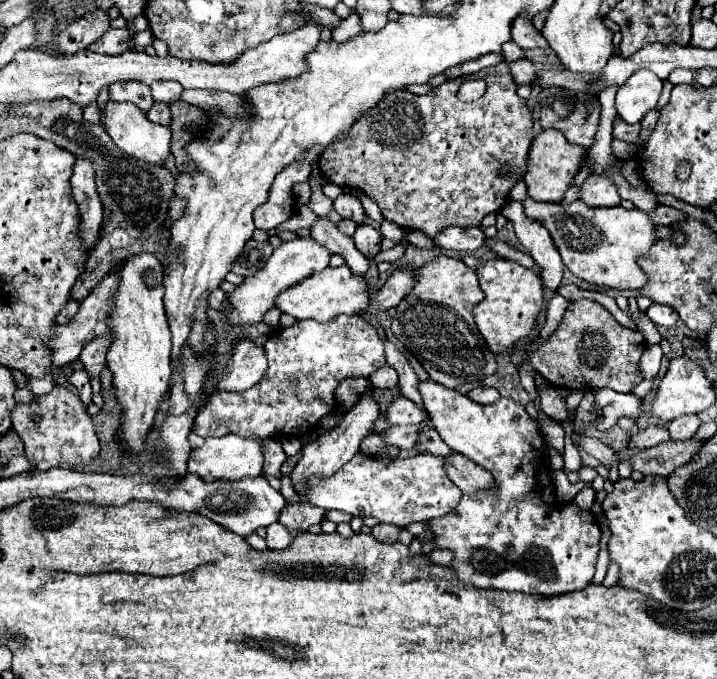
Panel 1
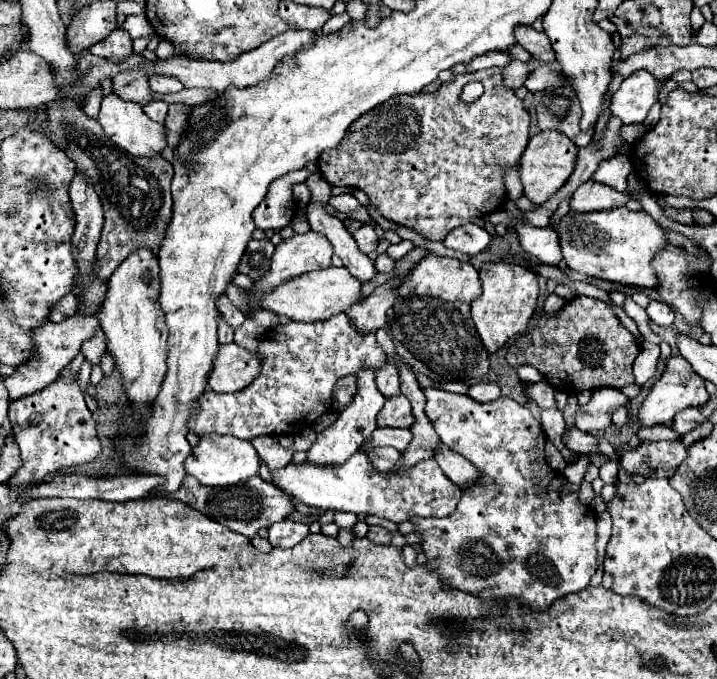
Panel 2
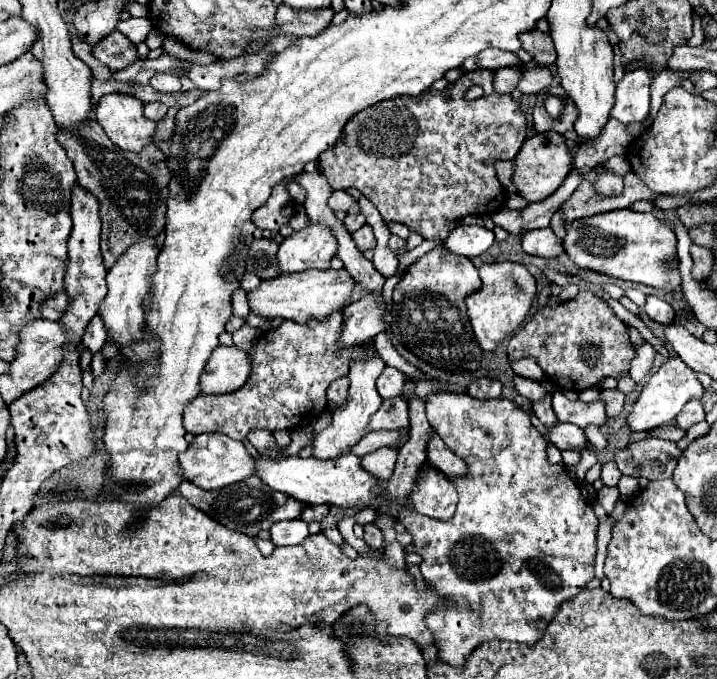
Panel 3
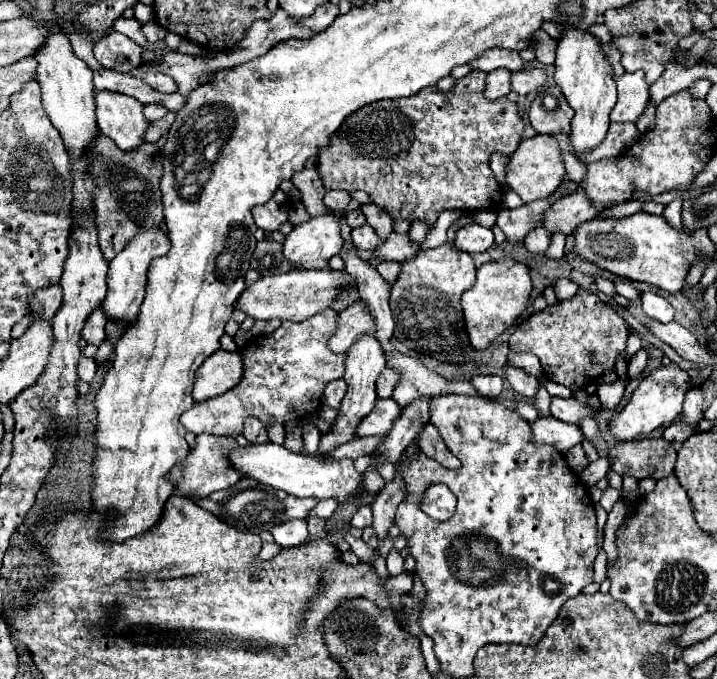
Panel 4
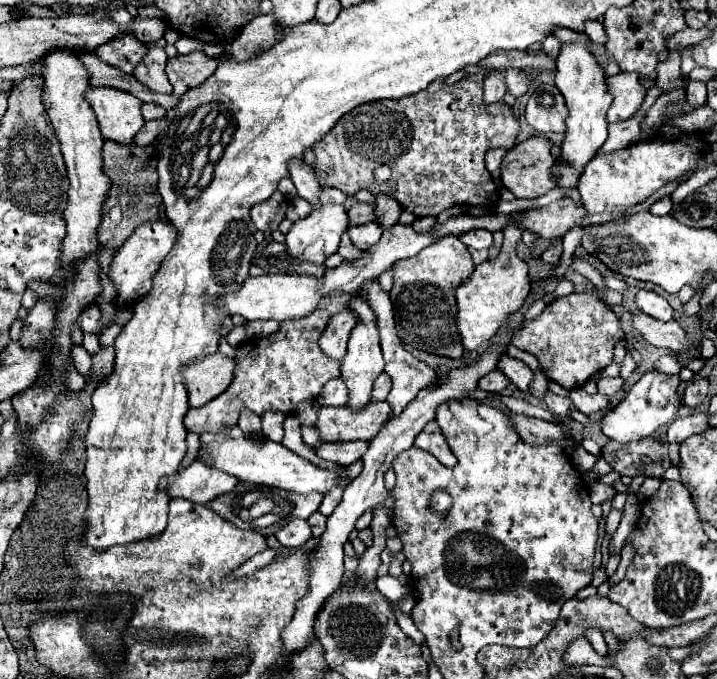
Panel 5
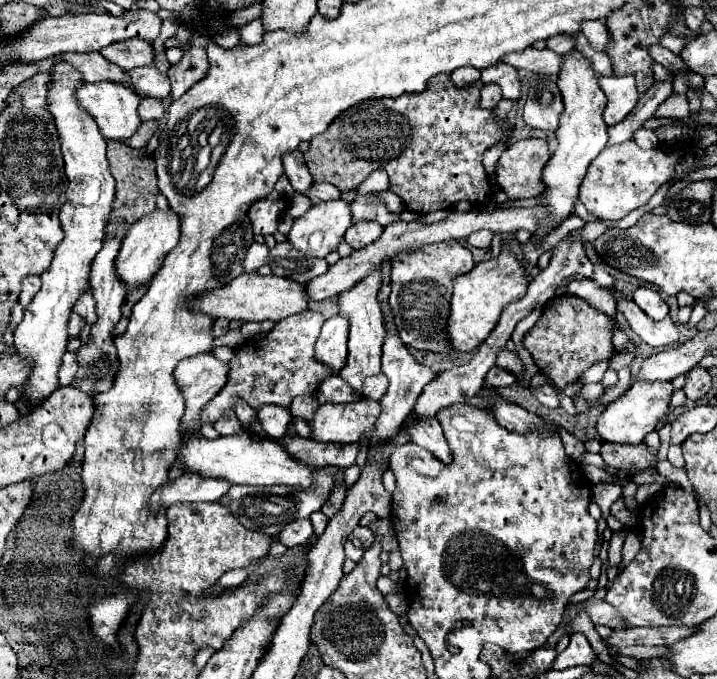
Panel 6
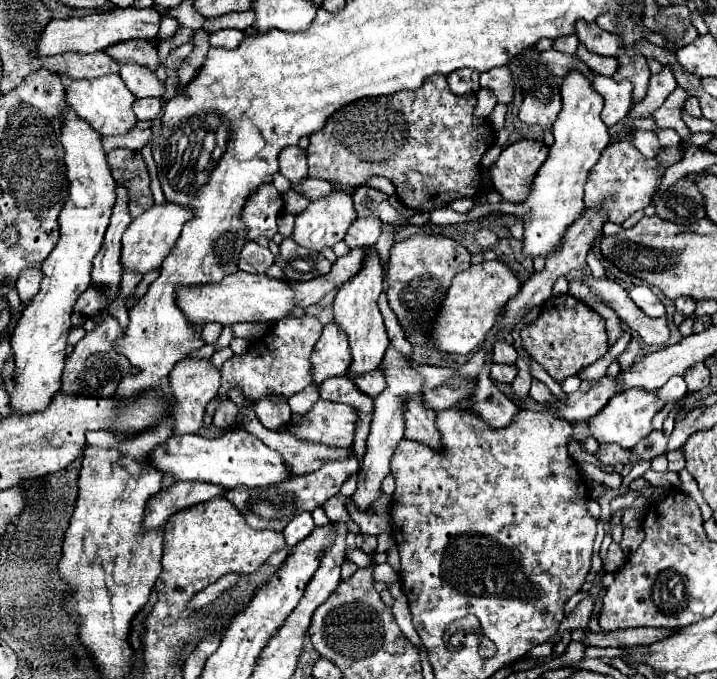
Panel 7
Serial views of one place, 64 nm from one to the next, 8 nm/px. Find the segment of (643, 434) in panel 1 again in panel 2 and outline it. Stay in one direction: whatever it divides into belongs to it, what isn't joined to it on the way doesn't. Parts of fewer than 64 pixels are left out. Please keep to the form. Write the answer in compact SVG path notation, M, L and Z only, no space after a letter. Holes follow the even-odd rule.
M652 426L652 428L640 428L638 438L642 442L656 442L656 440L678 440L680 436L672 426Z

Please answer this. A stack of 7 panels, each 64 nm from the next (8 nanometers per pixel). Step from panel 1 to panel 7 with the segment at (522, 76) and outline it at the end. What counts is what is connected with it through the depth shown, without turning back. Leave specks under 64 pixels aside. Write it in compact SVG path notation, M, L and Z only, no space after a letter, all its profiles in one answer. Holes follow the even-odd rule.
M480 88L480 90L476 92L476 106L474 106L474 112L476 112L480 118L488 118L494 106L496 106L494 94L492 94L490 90L486 90L486 88Z

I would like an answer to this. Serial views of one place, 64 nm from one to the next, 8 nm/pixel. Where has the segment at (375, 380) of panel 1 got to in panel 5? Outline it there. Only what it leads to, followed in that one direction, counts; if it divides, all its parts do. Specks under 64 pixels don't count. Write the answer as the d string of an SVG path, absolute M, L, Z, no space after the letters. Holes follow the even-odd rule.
M382 372L382 374L376 378L376 382L374 382L374 388L372 388L372 400L386 400L390 386L392 386L392 380L388 378L386 372Z

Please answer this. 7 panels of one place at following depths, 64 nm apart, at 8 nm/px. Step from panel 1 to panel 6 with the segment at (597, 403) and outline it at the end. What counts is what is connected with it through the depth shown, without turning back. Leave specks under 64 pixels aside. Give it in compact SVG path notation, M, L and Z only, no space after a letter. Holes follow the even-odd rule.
M548 384L536 386L536 388L532 390L532 394L534 394L534 398L536 398L540 404L544 404L544 406L550 406L550 408L558 408L558 406L560 406L560 404L558 404L558 396L554 394L554 390L552 390Z

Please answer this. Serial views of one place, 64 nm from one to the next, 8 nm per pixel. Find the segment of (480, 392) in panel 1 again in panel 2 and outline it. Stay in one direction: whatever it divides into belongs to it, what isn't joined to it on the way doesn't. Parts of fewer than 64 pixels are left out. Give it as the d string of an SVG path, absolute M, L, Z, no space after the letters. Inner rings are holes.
M478 382L478 384L470 386L468 396L478 402L490 402L500 396L500 386L496 382Z

